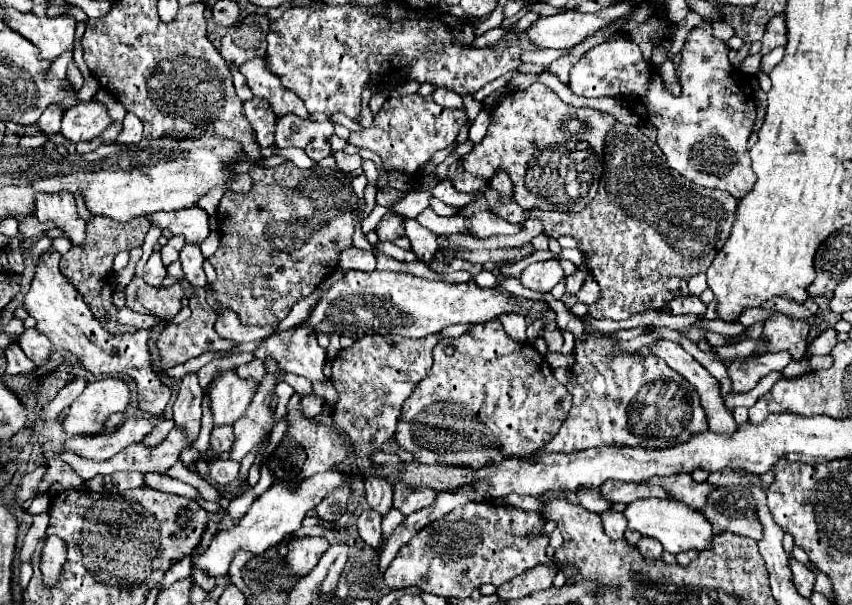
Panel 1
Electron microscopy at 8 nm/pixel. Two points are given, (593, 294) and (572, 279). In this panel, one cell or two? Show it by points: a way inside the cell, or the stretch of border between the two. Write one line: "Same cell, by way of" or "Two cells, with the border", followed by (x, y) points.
Two cells, with the border (575, 295), (577, 292), (580, 292), (581, 286), (584, 284), (585, 278), (589, 274)

